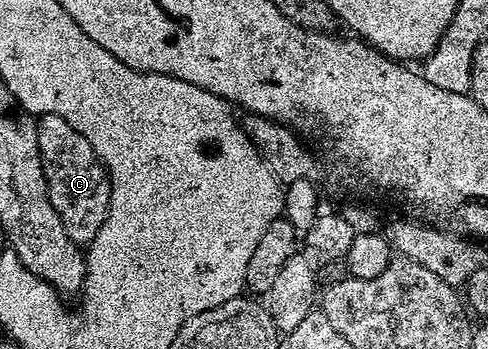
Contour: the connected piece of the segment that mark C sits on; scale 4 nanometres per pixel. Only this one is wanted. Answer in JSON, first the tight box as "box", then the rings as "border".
{"box":[36,115,112,248],"border":[[[39,115],[36,131],[38,132],[41,160],[44,162],[44,174],[48,180],[50,204],[54,204],[54,212],[58,212],[58,220],[62,220],[62,228],[66,228],[66,236],[69,240],[81,248],[87,247],[102,228],[110,208],[112,183],[108,180],[107,169],[94,152],[94,148],[90,146],[89,140],[86,140],[86,137],[80,135],[74,128],[70,128],[70,124],[66,124],[66,120],[62,120],[62,116]]]}

